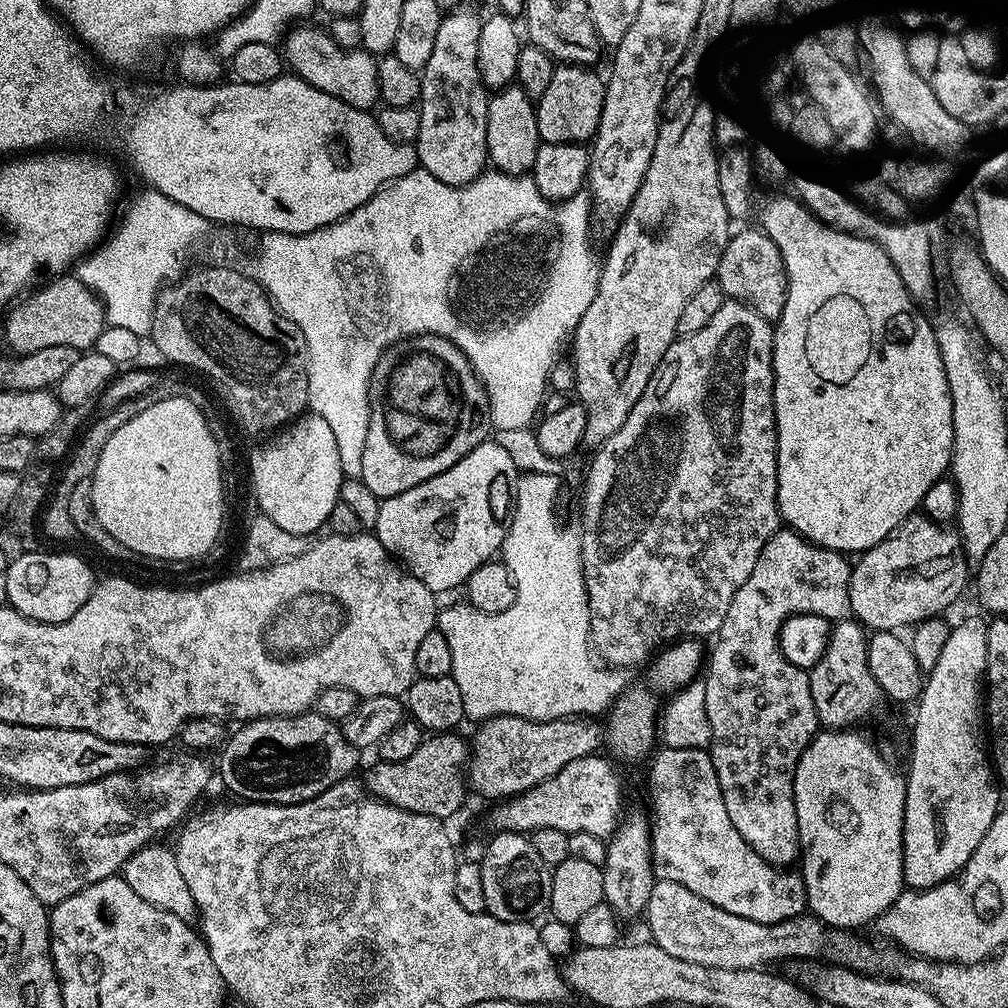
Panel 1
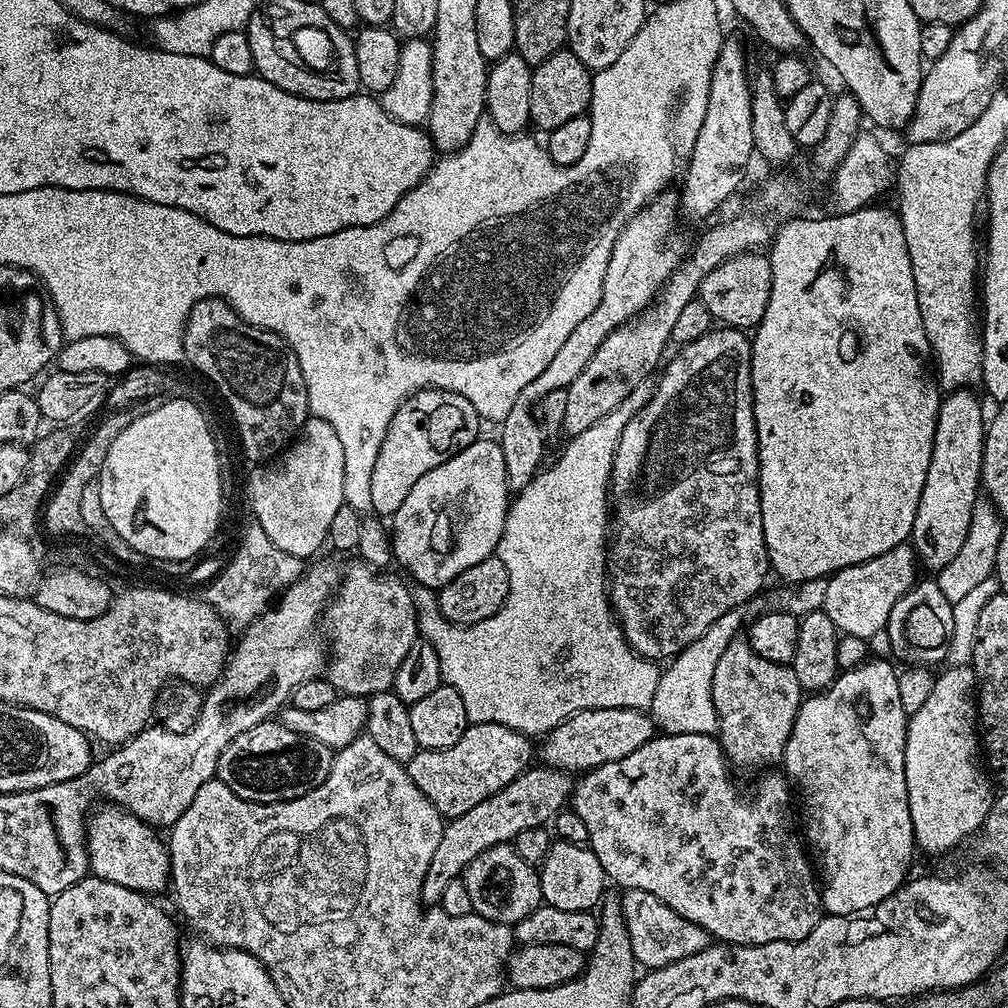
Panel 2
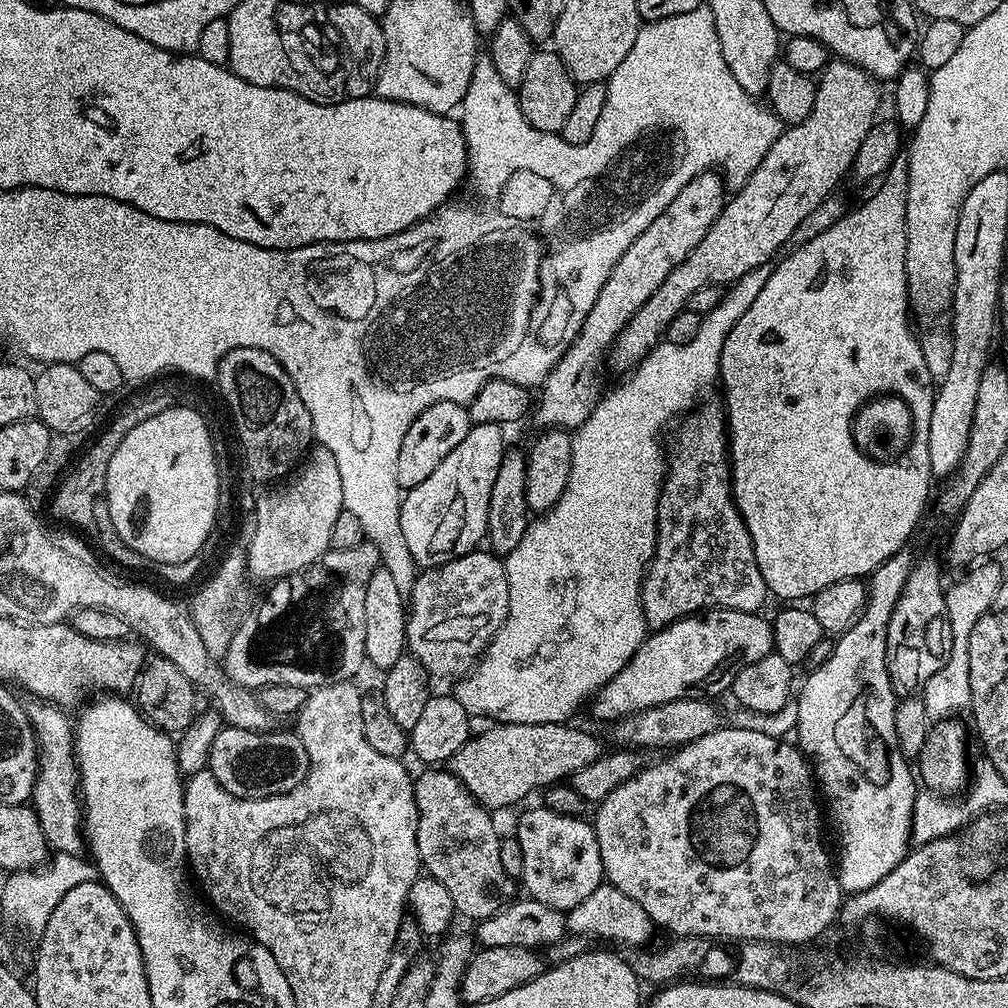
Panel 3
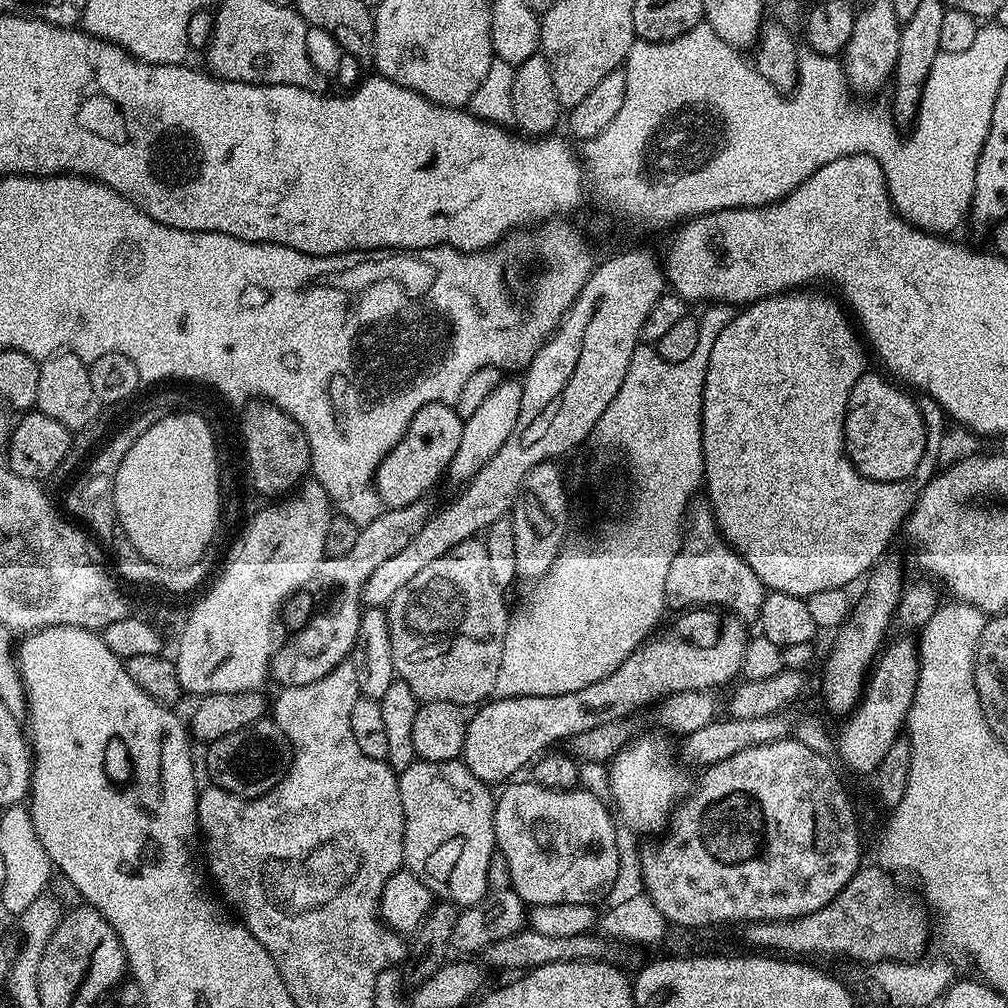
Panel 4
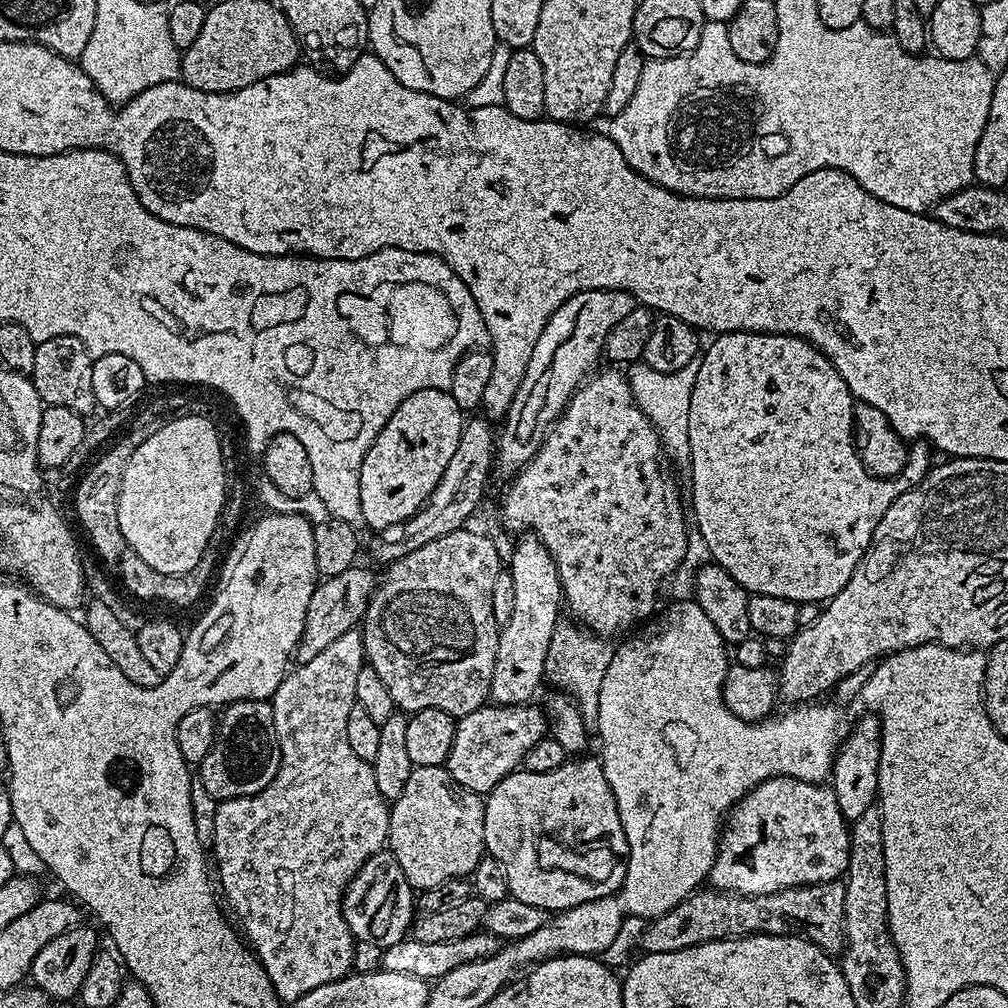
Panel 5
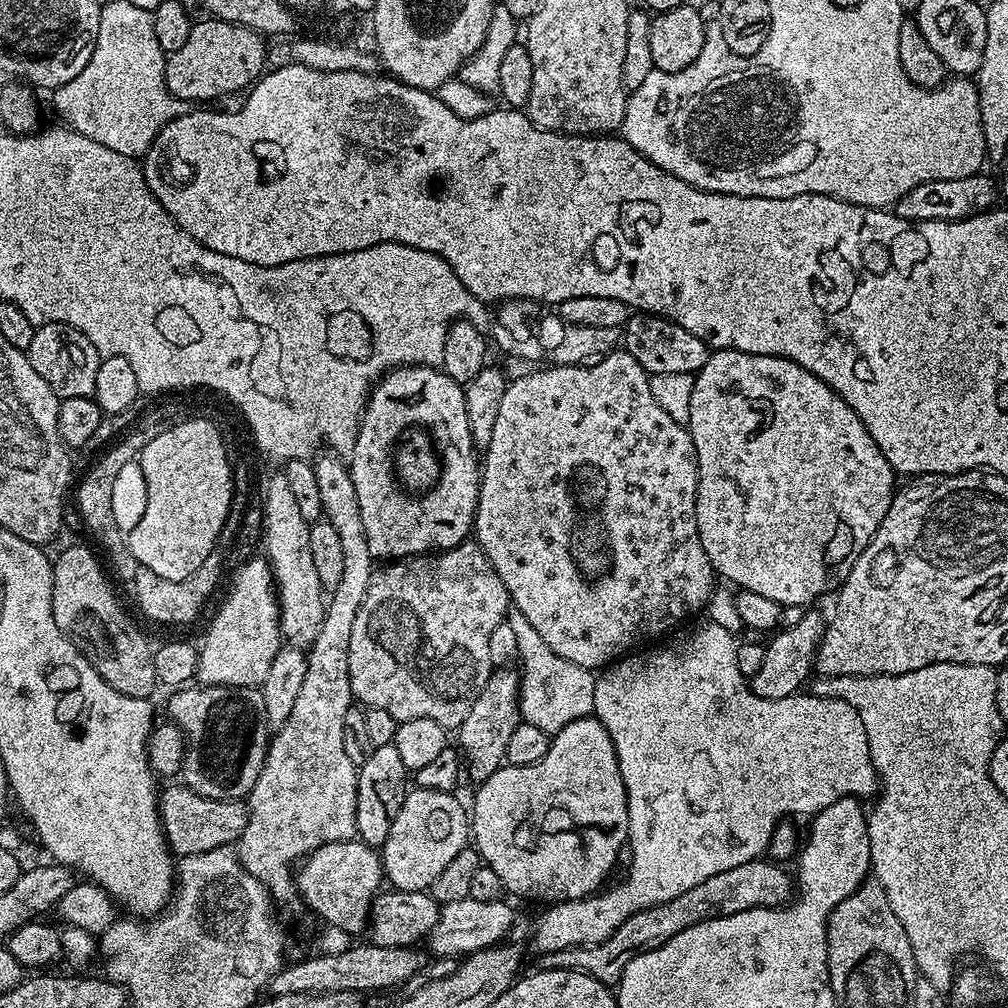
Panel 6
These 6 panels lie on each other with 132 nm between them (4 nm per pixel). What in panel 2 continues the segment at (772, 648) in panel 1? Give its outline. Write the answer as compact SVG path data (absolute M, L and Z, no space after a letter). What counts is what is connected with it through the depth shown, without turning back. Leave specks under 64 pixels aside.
M737 638L732 640L726 650L722 653L722 658L718 661L718 666L714 669L713 678L713 700L714 709L717 710L719 716L719 731L718 739L720 741L720 748L724 752L724 757L728 759L729 765L733 769L736 768L764 768L760 770L768 770L771 764L779 765L784 758L784 751L786 750L786 742L790 738L790 730L794 730L794 722L798 718L798 710L800 709L800 702L802 699L802 689L798 678L794 674L794 670L787 664L775 664L770 662L766 658L762 658L759 654L754 651L751 644L748 643L747 639Z

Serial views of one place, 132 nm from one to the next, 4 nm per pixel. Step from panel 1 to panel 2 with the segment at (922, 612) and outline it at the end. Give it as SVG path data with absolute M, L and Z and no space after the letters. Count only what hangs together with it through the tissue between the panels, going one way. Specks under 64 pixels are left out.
M906 542L892 547L885 554L867 560L866 563L844 567L828 578L822 611L830 618L839 633L873 639L872 636L887 629L894 604L917 581L916 568L918 569L916 554Z

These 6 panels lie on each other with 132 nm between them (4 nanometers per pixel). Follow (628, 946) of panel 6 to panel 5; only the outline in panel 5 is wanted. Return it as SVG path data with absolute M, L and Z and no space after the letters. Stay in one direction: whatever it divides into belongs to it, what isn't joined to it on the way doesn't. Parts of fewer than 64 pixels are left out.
M843 883L811 884L790 890L778 890L774 894L738 896L730 892L697 890L681 904L666 914L656 917L640 936L645 953L673 952L690 946L698 946L715 940L734 940L737 936L794 936L801 932L805 940L814 942L823 952L840 954L844 951L844 886Z

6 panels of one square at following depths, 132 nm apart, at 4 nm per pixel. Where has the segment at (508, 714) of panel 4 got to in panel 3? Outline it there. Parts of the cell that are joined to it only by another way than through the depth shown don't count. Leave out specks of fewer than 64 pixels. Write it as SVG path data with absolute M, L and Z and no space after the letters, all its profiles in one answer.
M710 608L699 614L681 616L673 624L655 629L651 634L645 635L644 643L640 645L634 658L630 658L630 662L626 662L626 666L622 666L622 670L591 697L593 718L615 722L622 716L633 716L635 712L666 702L716 698L719 692L727 693L731 689L734 678L743 668L773 655L772 625L762 617L763 615L755 612Z

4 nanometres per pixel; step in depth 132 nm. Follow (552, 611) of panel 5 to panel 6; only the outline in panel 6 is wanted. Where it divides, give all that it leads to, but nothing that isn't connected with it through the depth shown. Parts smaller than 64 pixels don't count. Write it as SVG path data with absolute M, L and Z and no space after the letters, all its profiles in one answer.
M515 667L498 668L482 686L482 694L470 706L470 714L460 723L459 751L462 753L466 772L482 782L490 778L505 763L506 746L510 743L510 734L514 734L514 726L522 723L520 718L520 674Z

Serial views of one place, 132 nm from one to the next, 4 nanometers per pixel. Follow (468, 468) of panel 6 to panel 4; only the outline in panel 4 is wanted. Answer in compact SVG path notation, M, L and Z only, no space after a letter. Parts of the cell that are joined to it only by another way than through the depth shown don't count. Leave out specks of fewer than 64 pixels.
M427 404L414 414L406 434L386 454L376 471L376 492L385 509L401 508L421 499L432 488L432 483L448 471L448 463L462 442L464 421L451 404Z

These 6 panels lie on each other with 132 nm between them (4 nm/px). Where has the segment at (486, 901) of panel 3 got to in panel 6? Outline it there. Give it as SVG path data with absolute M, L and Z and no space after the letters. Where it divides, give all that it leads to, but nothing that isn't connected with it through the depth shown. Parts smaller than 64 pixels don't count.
M413 787L406 794L402 802L402 810L398 810L398 818L394 818L394 826L390 826L390 834L386 834L386 842L382 846L387 883L398 892L423 892L431 889L434 878L442 874L442 869L454 859L458 850L469 847L469 844L470 812L465 801L463 804L452 792Z

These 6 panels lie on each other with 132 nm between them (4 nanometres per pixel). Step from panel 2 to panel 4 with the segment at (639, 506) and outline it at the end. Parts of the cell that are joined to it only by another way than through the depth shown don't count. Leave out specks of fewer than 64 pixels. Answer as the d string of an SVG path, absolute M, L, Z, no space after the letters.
M707 503L698 504L687 513L686 535L680 541L674 562L670 562L670 574L666 578L667 607L691 610L697 606L711 606L731 612L745 622L755 621L766 595L764 583L754 570L750 570L743 556L725 542Z

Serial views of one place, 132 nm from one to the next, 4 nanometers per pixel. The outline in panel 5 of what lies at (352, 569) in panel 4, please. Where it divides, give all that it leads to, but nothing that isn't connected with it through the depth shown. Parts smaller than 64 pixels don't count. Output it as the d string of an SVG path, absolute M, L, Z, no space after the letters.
M476 415L465 419L458 446L428 501L406 522L385 528L377 535L380 537L372 544L374 559L384 560L383 562L401 560L406 554L418 550L418 546L426 546L426 542L434 542L434 538L442 538L469 523L468 519L475 514L476 507L488 488L488 475L494 472L494 457L498 443L493 425L483 415Z

